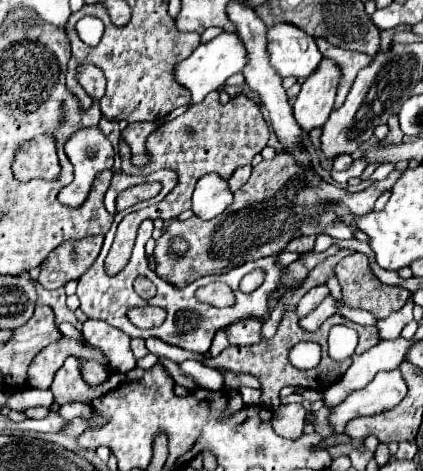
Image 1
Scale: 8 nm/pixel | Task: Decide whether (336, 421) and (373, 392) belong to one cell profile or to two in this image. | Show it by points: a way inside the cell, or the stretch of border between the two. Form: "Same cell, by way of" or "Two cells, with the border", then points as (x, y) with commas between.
Same cell, by way of (356, 403)

